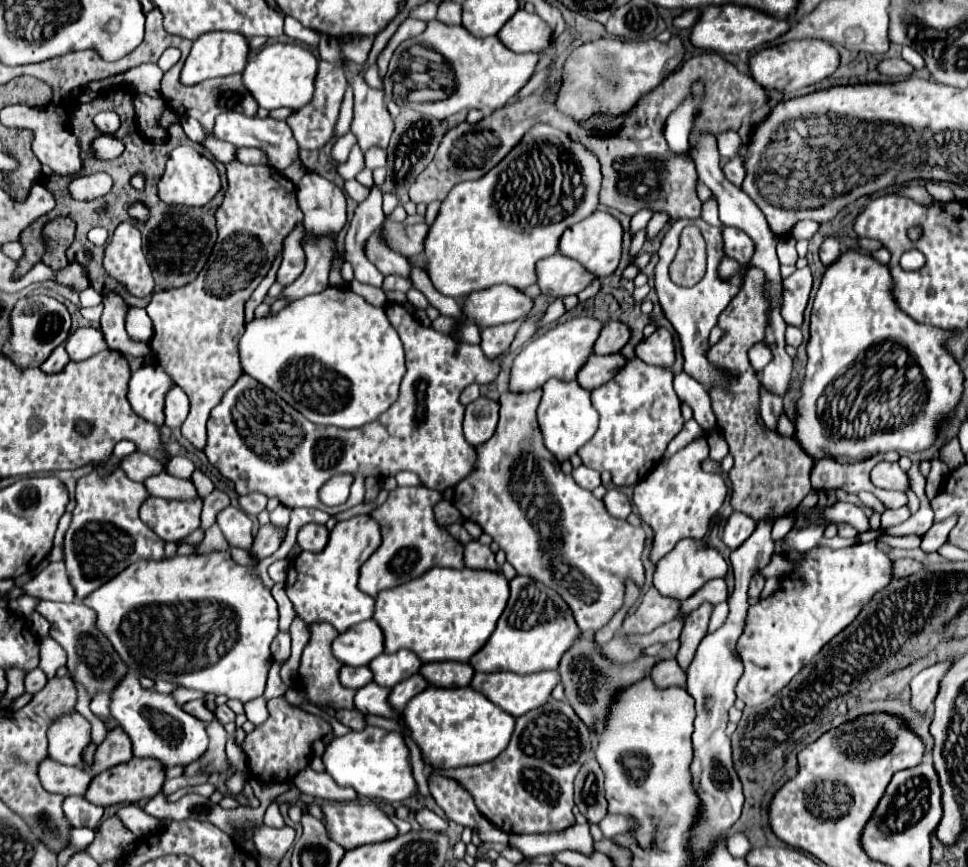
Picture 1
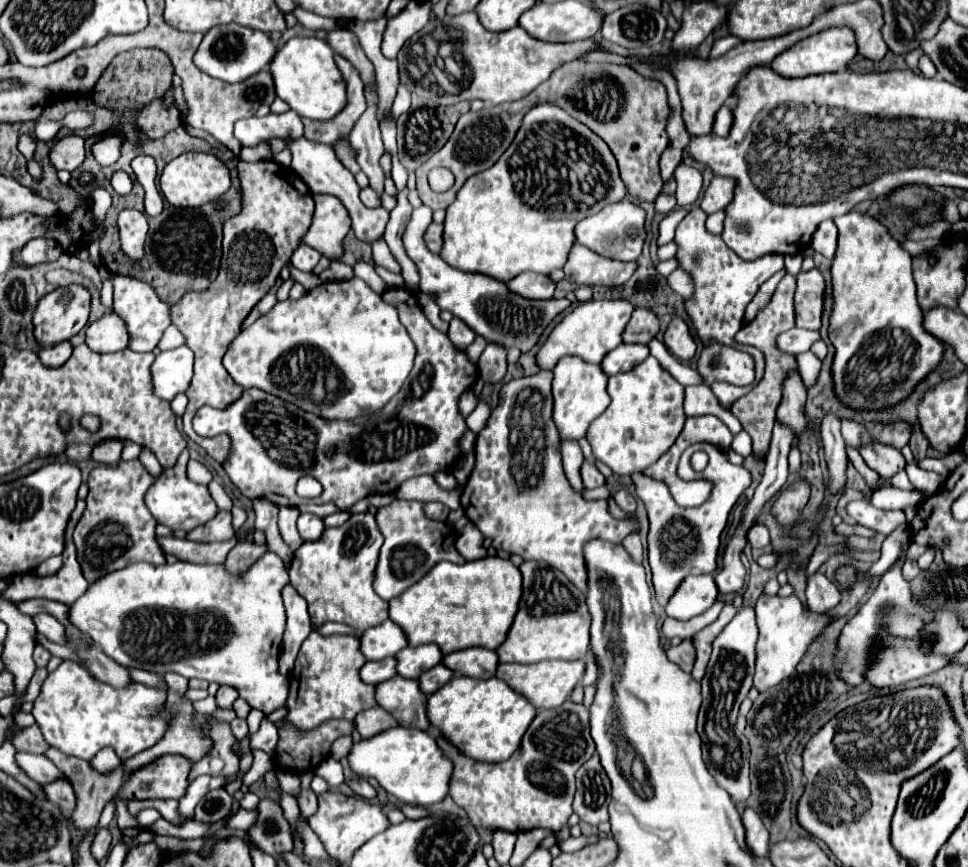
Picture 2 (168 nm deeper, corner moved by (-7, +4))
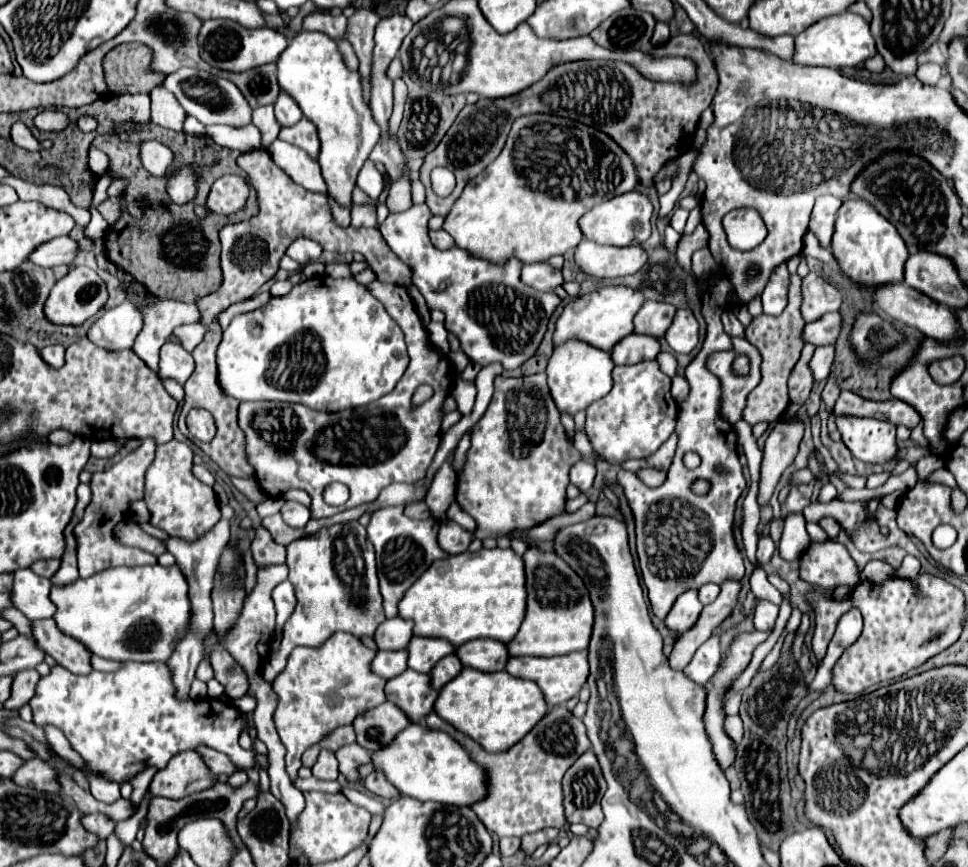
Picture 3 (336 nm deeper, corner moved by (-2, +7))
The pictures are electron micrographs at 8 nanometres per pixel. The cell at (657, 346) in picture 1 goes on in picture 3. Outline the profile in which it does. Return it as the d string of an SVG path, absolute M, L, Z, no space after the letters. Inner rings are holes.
M678 309L670 329L666 331L666 343L676 353L690 353L698 345L698 321L690 309Z

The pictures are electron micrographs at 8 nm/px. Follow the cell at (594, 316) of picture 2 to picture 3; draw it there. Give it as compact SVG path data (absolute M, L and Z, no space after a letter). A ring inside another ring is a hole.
M622 285L602 287L598 291L578 297L564 307L562 315L556 321L556 331L552 337L554 347L558 347L560 343L566 343L568 339L580 339L584 343L592 343L592 347L610 351L622 337L632 333L632 319L642 303L644 303L642 293Z

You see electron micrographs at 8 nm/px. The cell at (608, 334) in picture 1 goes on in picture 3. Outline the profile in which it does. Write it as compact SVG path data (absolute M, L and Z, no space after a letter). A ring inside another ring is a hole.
M646 301L634 319L634 333L638 335L650 335L650 337L662 337L666 329L672 323L676 309L666 303L658 301Z

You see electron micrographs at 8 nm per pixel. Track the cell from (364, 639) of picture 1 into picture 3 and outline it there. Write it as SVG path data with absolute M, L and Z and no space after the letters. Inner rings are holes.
M396 617L396 619L386 619L384 623L380 623L380 627L376 629L374 641L378 645L378 649L406 649L408 641L412 639L412 621Z

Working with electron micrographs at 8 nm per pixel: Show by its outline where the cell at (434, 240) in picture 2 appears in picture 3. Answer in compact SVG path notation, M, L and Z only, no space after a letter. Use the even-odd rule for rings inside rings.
M430 229L430 239L432 239L432 245L438 247L438 249L450 249L454 245L454 239L444 231L444 229Z

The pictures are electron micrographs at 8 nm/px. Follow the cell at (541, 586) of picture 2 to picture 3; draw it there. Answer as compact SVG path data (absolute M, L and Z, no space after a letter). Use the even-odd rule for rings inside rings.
M528 549L522 559L524 559L526 593L528 593L526 615L520 625L520 631L514 635L510 643L506 643L508 653L512 657L520 655L552 657L586 649L592 633L594 609L582 579L556 553Z

